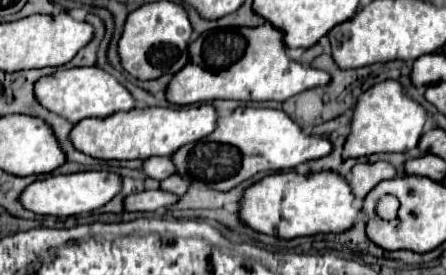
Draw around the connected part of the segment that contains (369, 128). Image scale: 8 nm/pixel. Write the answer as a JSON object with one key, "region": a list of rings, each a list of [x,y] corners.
{"region":[[[383,81],[367,89],[357,105],[351,119],[351,133],[347,137],[343,155],[345,157],[369,157],[373,153],[397,153],[411,151],[419,145],[421,129],[427,123],[427,111],[421,103],[411,99],[399,81]]]}

